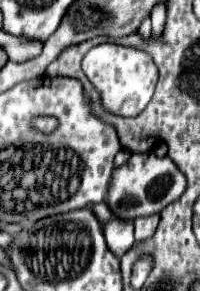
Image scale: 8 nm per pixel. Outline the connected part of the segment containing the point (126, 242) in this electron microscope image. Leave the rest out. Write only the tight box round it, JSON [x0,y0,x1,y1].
[104,217,134,257]

